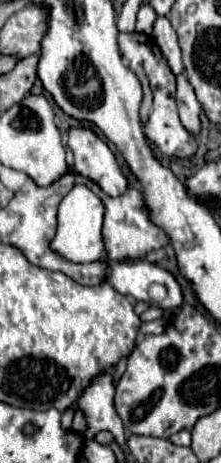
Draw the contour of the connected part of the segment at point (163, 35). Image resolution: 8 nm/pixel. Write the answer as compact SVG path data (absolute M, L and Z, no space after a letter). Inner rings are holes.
M157 17L153 23L153 39L159 45L163 57L167 59L171 71L183 73L183 65L181 65L181 49L177 43L177 33L171 27L171 23L167 21L167 17Z

